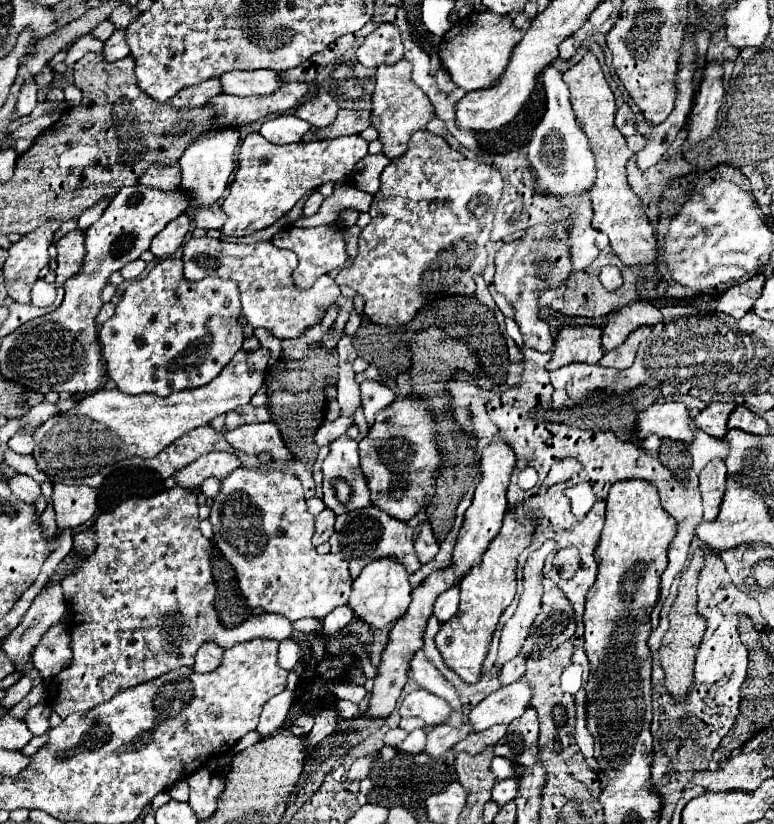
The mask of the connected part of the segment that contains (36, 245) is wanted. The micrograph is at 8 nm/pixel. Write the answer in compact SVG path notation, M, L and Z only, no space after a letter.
M45 221L41 227L25 235L19 243L13 243L9 257L3 265L5 285L9 297L17 303L31 301L31 287L39 279L39 271L49 263L49 245L61 221Z

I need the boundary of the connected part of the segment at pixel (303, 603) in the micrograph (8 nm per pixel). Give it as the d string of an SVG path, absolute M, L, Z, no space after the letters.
M235 469L221 481L221 491L213 499L209 521L213 525L213 541L221 549L225 561L233 567L239 589L249 607L261 607L267 613L287 617L291 623L303 617L323 619L335 607L347 605L351 593L349 565L341 555L319 555L311 537L315 533L315 517L307 511L303 487L291 471L263 471L263 469Z

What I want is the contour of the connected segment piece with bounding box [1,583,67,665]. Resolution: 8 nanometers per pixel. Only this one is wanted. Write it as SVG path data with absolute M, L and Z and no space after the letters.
M49 583L49 587L43 587L41 593L35 597L27 613L23 615L21 623L1 641L1 649L7 653L13 663L27 661L31 657L33 645L39 643L41 635L53 625L63 621L65 617L65 597L59 583Z

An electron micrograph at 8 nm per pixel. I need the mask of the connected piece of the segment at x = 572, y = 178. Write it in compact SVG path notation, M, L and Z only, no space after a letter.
M547 67L543 73L547 109L533 129L533 137L529 141L529 161L537 175L537 191L551 193L561 199L573 199L583 193L589 193L589 187L595 179L595 157L589 149L587 135L575 123L575 115L569 103L569 89L561 77L561 71L555 67Z

